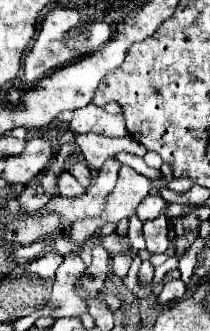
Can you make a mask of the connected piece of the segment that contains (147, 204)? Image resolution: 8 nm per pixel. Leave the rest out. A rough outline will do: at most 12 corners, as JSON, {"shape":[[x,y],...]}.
{"shape":[[147,196],[136,214],[142,222],[162,213],[165,201],[160,196]]}

